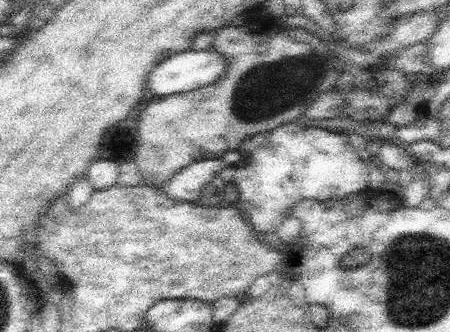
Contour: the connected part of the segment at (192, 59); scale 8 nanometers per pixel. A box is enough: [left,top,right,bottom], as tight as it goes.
[144,49,228,100]

